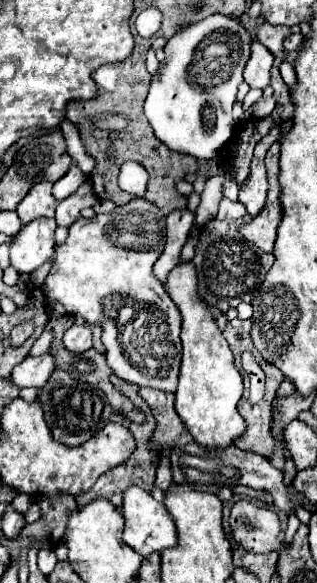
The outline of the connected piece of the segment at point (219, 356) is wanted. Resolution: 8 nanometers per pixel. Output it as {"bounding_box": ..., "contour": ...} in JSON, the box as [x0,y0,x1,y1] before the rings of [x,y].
{"bounding_box":[164,261,246,447],"contour":[[[180,261],[164,283],[170,299],[182,315],[182,363],[176,389],[176,411],[192,437],[202,447],[228,447],[246,429],[236,405],[242,397],[242,377],[234,367],[234,355],[218,329],[214,315],[198,295],[198,277],[192,261]]]}

